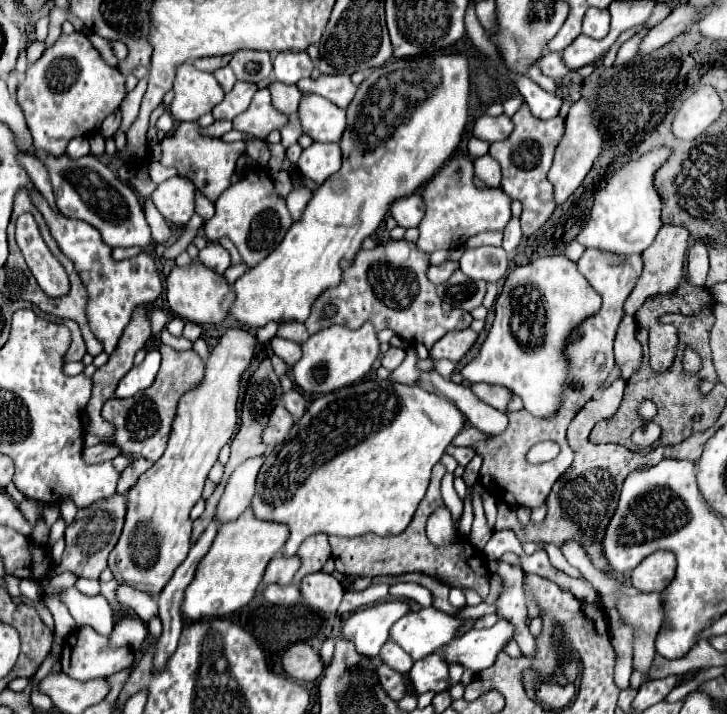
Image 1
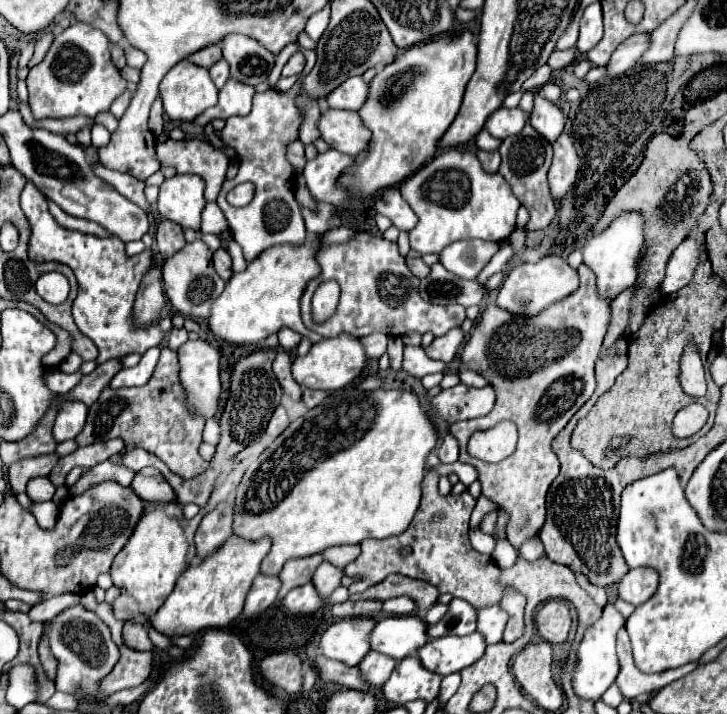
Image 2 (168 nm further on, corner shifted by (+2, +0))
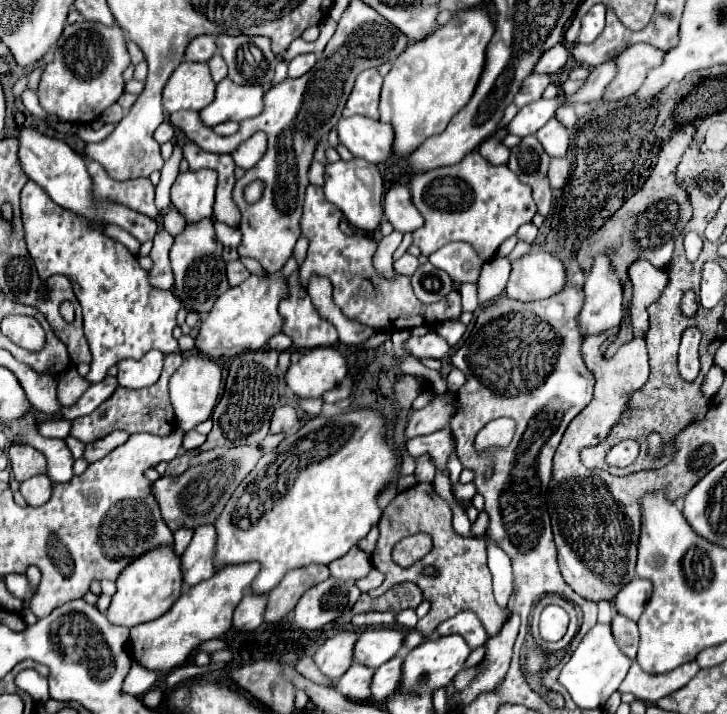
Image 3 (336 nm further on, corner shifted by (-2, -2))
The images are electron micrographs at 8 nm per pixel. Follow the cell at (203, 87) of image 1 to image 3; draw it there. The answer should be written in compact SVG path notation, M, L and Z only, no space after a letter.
M181 62L171 74L163 90L163 108L173 114L177 110L201 112L215 98L215 82L207 64Z

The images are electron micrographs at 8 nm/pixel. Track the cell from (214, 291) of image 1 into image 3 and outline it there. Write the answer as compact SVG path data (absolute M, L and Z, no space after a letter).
M201 220L197 224L187 224L187 228L175 236L175 244L171 248L171 268L175 274L173 292L181 300L185 310L193 310L199 316L207 316L213 308L215 300L229 290L229 282L225 276L225 260L221 258L223 246L217 242L211 220Z

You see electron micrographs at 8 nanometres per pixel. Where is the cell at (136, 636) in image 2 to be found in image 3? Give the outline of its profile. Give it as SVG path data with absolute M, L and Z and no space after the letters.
M257 562L223 566L209 580L203 580L183 592L179 600L169 608L169 612L165 612L161 618L133 626L129 636L133 656L141 660L145 668L153 668L163 674L181 666L197 644L211 638L221 638L233 626L233 612L243 594L249 590L259 568L261 564Z

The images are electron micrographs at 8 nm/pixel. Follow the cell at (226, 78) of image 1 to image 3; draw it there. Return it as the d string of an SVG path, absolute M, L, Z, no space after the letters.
M221 54L213 56L213 60L209 60L207 64L209 64L211 76L213 76L213 80L215 80L217 84L219 84L223 78L227 78L227 64L225 64L225 60L223 60Z

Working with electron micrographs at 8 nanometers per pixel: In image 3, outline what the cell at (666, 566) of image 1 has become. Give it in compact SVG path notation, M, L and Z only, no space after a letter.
M645 578L631 580L625 588L619 590L619 594L615 598L617 612L629 616L631 620L639 620L651 592L653 592L653 584L649 580L645 580Z

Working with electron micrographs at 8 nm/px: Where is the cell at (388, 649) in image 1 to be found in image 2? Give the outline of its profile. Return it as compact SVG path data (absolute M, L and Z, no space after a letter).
M369 652L361 662L359 662L359 670L361 670L361 678L369 688L381 688L385 678L389 678L389 674L393 672L397 660L385 656L385 654L377 654L377 652Z

